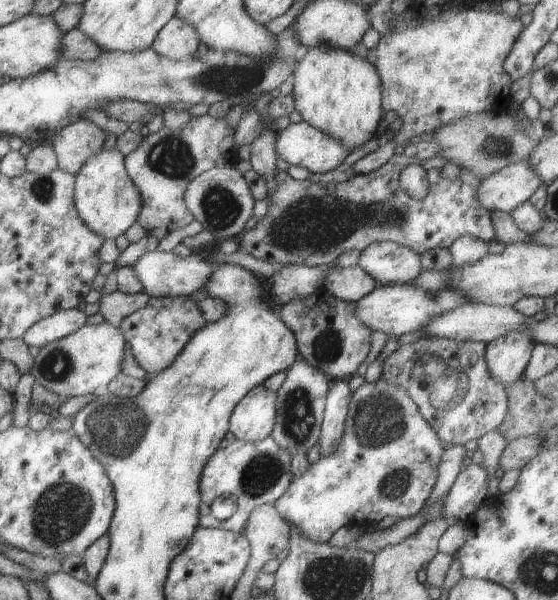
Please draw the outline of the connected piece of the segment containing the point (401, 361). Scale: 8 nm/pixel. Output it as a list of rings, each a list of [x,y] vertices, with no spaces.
[[[424,337],[414,343],[400,345],[389,357],[384,359],[382,378],[391,385],[405,389],[421,415],[435,429],[439,439],[446,444],[462,445],[471,439],[478,440],[485,433],[497,430],[505,421],[508,412],[506,385],[489,373],[486,361],[487,345],[483,342],[457,341]]]

